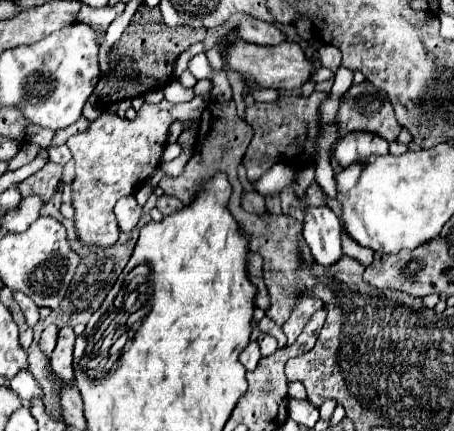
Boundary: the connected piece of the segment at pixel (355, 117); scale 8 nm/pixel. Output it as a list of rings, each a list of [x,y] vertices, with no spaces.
[[[369,80],[361,82],[361,84],[353,84],[341,96],[339,112],[337,112],[337,128],[339,128],[337,138],[345,136],[345,134],[351,134],[351,132],[365,130],[365,132],[373,132],[373,134],[383,136],[387,142],[395,142],[397,136],[399,136],[399,132],[401,132],[401,126],[395,120],[395,112],[393,112],[393,106],[391,106],[387,94],[381,92],[379,88],[375,88]]]

